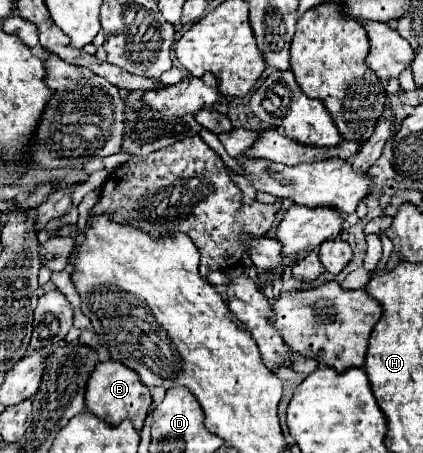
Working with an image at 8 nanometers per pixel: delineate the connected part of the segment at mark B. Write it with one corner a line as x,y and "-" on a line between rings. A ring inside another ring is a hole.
104,361
94,367
94,371
86,383
84,401
86,401
86,409
90,413
94,413
98,419
102,419
104,423
118,425
124,419
128,419
128,421
132,421
134,429
140,431
144,425
144,419
148,415
152,397
150,397
148,387
140,383
140,377
132,369
128,369
116,361

